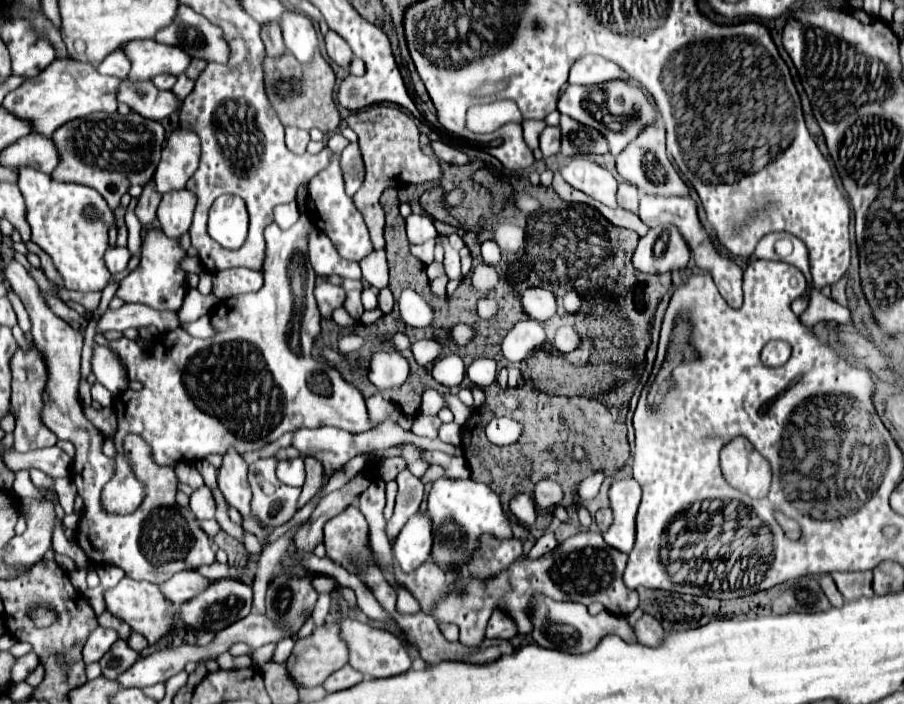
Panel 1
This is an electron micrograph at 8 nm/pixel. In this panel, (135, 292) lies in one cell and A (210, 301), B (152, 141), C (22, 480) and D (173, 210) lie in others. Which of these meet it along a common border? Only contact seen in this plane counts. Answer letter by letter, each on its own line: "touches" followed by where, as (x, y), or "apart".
A: touches (183, 300)
B: apart
C: apart
D: touches (166, 233)

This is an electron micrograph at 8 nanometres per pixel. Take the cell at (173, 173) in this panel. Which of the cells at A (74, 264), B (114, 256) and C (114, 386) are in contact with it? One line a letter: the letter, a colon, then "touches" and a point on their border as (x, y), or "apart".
A: apart
B: apart
C: apart

